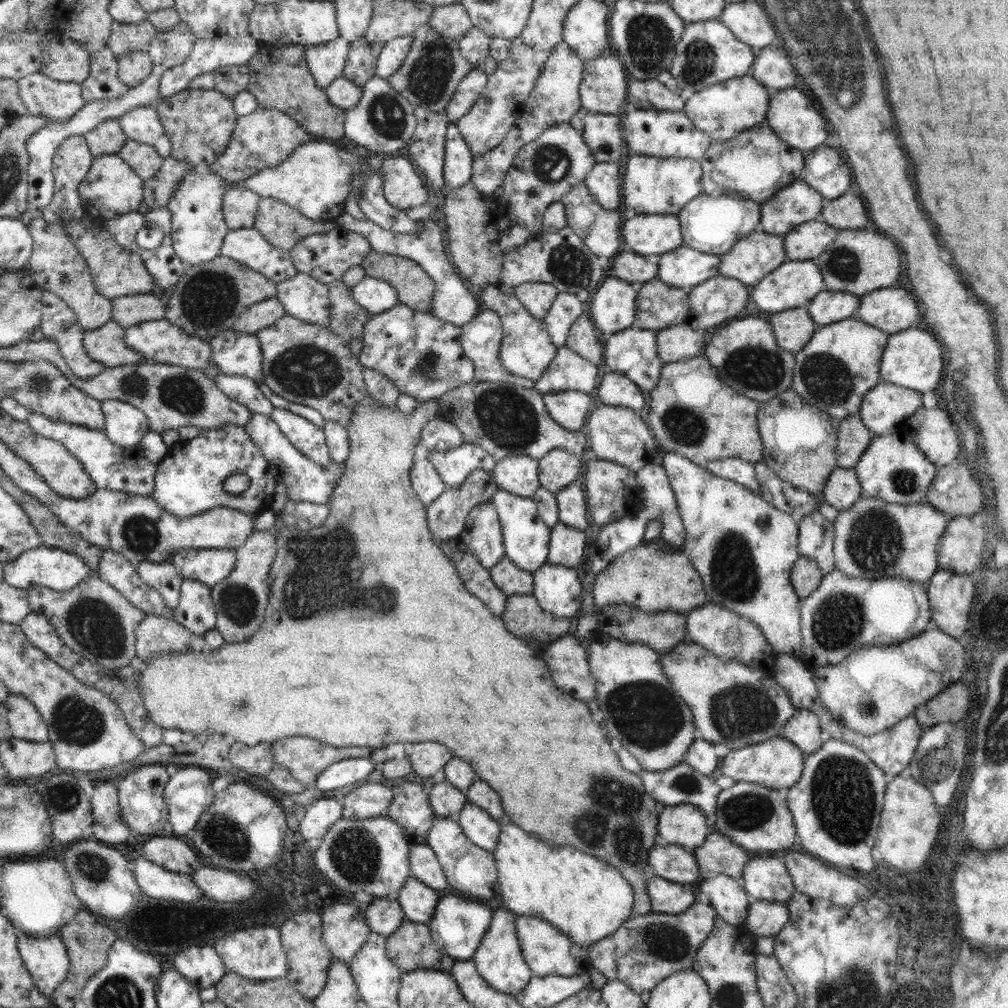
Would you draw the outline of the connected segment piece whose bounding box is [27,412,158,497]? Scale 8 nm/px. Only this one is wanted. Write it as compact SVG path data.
M36 412L30 413L27 423L40 437L58 442L66 451L73 454L81 462L97 489L117 490L145 497L150 497L154 492L154 474L158 465L144 457L144 451L140 446L134 449L114 446L103 431L91 430L70 422L54 422Z

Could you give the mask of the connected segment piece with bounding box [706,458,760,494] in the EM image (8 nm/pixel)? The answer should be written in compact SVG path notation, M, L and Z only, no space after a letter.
M722 458L722 460L710 460L706 467L706 470L712 474L718 476L718 478L724 478L724 480L732 480L732 482L738 482L754 492L754 494L760 493L760 483L758 482L754 463L746 462L742 458Z

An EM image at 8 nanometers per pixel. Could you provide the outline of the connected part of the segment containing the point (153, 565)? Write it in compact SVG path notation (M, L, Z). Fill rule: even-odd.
M144 561L136 564L138 577L162 597L170 610L176 610L183 579L170 562Z

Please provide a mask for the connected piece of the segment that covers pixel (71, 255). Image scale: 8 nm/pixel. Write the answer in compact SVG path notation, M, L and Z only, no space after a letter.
M30 204L19 219L28 227L34 242L27 274L33 278L35 284L42 289L52 291L64 300L64 303L74 312L79 328L83 331L101 328L112 320L111 300L96 291L96 287L92 284L90 267L76 245L70 241L64 225L49 223L44 219L41 209Z

